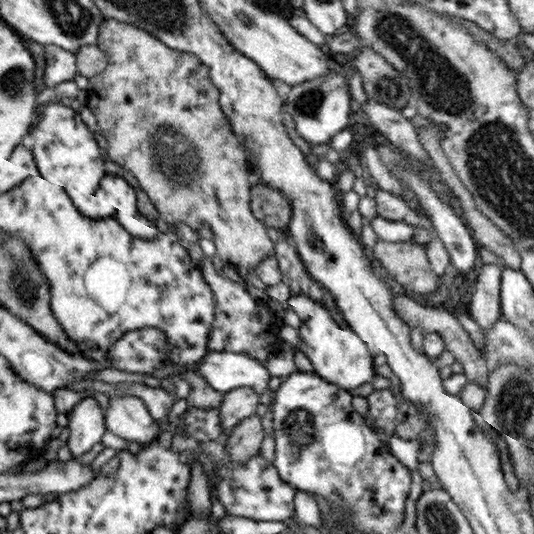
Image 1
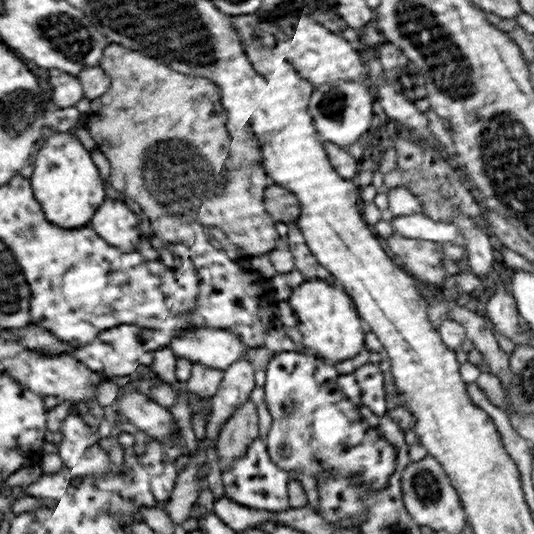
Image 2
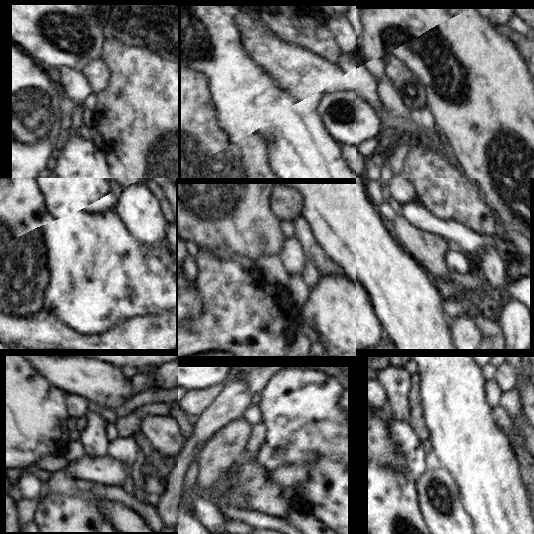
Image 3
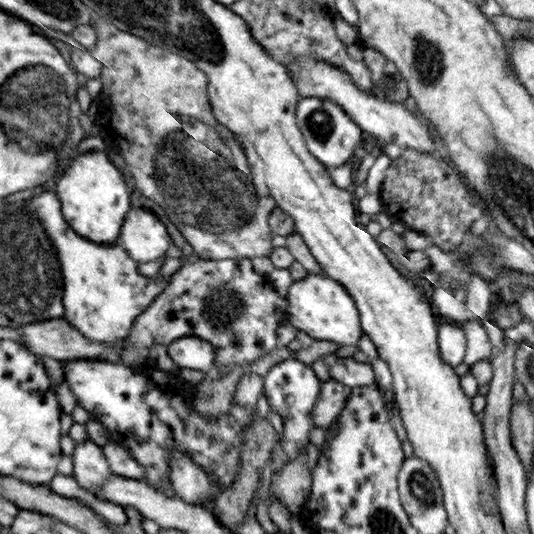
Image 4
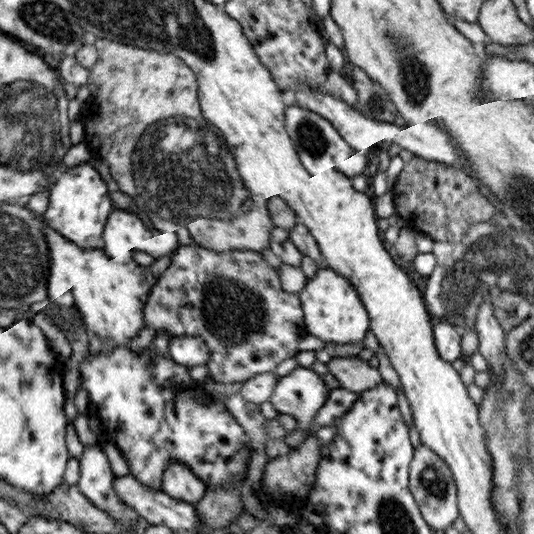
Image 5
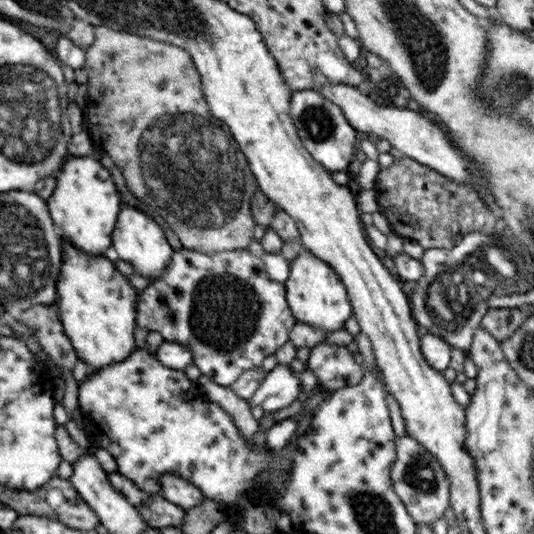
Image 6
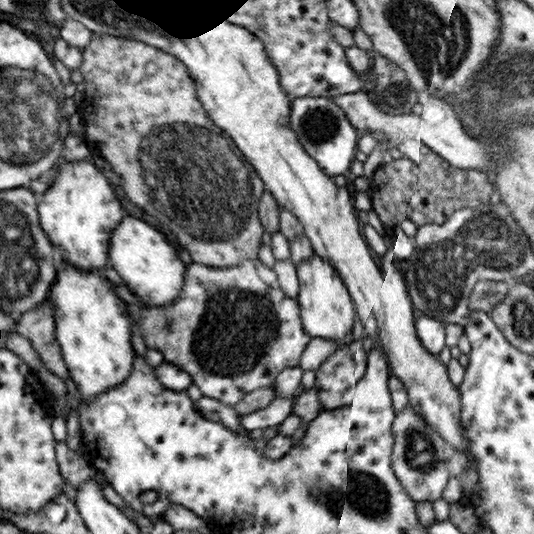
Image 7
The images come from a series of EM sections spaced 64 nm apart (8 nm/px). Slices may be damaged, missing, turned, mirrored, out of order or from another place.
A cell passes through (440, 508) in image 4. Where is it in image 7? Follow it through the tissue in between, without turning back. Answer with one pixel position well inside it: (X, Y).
(420, 455)

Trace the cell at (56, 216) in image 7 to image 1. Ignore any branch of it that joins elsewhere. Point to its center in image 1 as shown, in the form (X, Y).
(65, 150)

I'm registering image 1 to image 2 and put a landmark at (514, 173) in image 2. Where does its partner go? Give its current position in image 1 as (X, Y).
(501, 177)

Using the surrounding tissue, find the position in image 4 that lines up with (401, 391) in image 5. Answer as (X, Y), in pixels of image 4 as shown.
(392, 390)

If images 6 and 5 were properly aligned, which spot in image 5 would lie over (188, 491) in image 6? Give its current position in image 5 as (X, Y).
(192, 489)

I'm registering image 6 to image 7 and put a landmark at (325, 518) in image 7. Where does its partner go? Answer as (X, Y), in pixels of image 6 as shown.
(332, 506)

